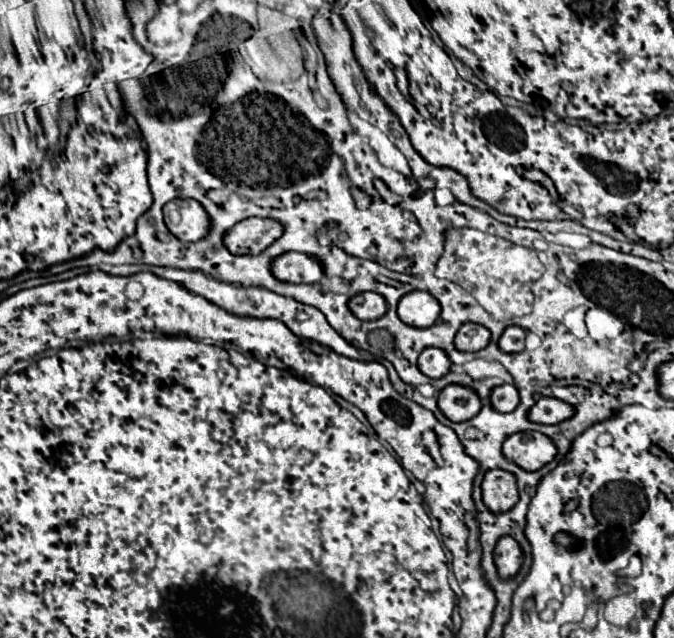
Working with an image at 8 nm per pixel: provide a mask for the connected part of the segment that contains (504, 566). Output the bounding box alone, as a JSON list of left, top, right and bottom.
[494,537,522,579]

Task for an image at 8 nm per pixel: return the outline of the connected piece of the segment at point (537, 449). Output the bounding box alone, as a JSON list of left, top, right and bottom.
[504,431,556,471]

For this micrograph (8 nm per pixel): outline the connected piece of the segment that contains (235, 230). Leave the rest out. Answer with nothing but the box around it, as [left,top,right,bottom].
[224,217,284,255]

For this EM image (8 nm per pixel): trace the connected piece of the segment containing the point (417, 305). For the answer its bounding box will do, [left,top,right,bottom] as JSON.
[398,291,440,327]

